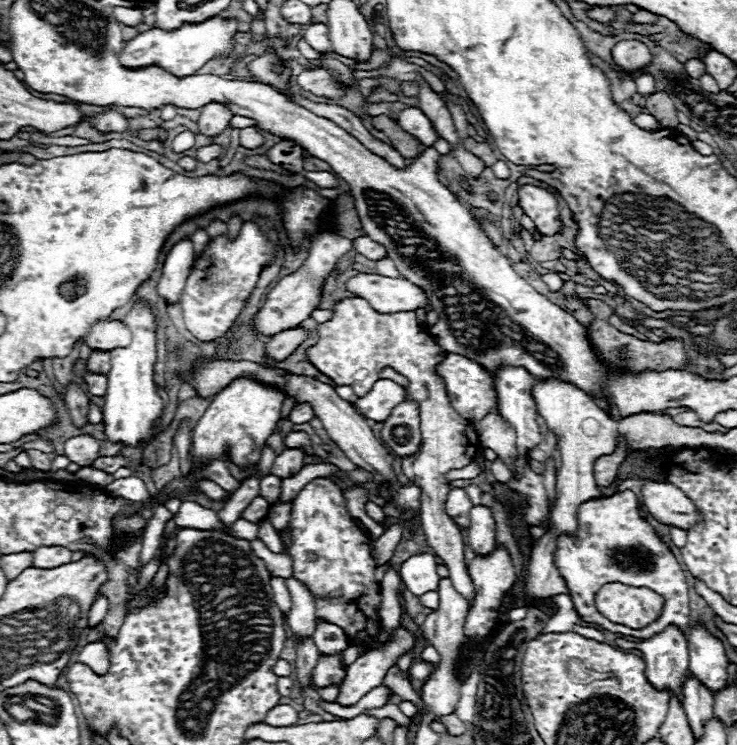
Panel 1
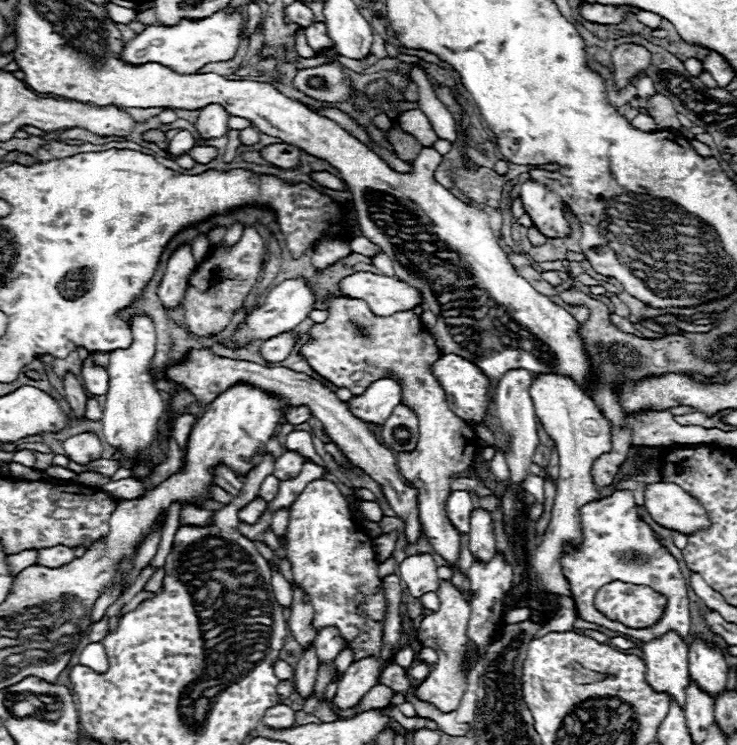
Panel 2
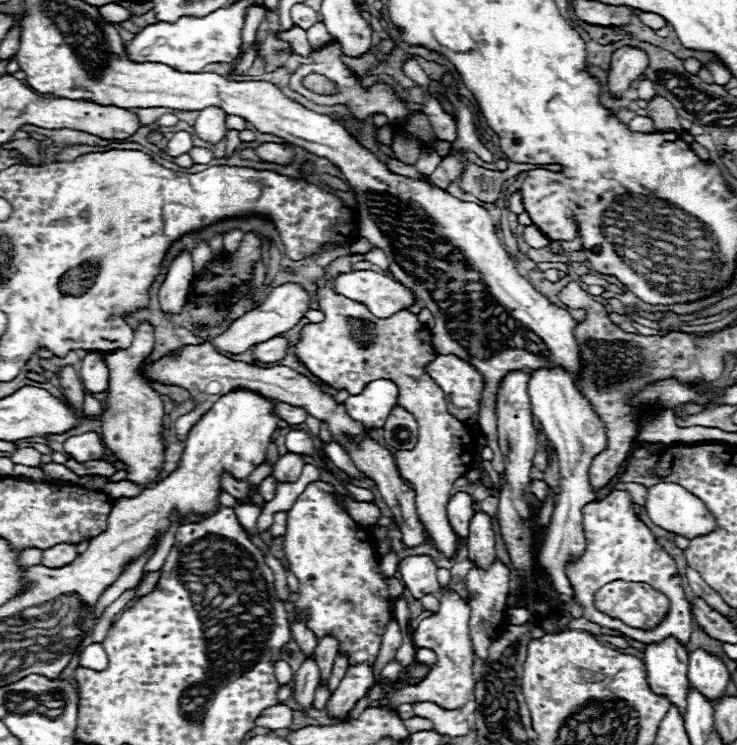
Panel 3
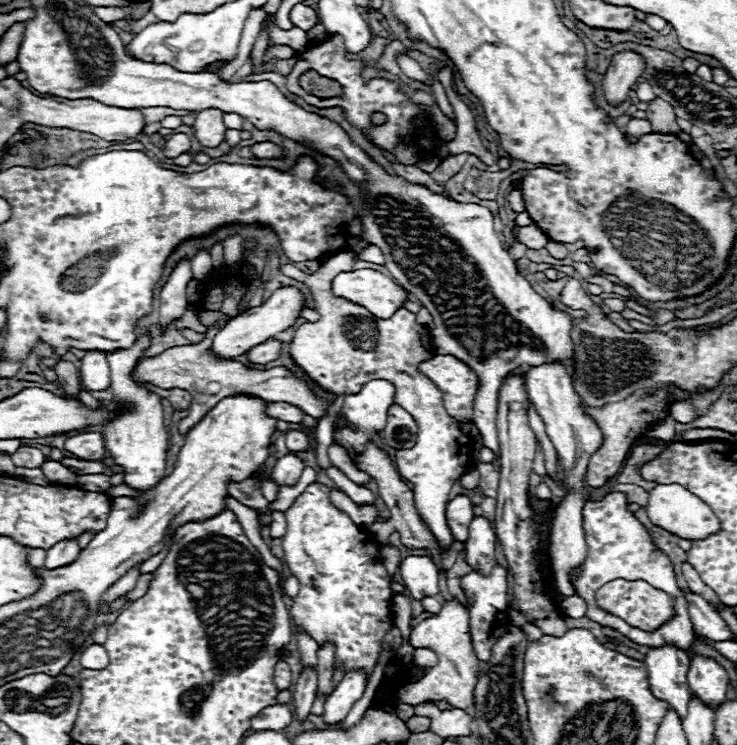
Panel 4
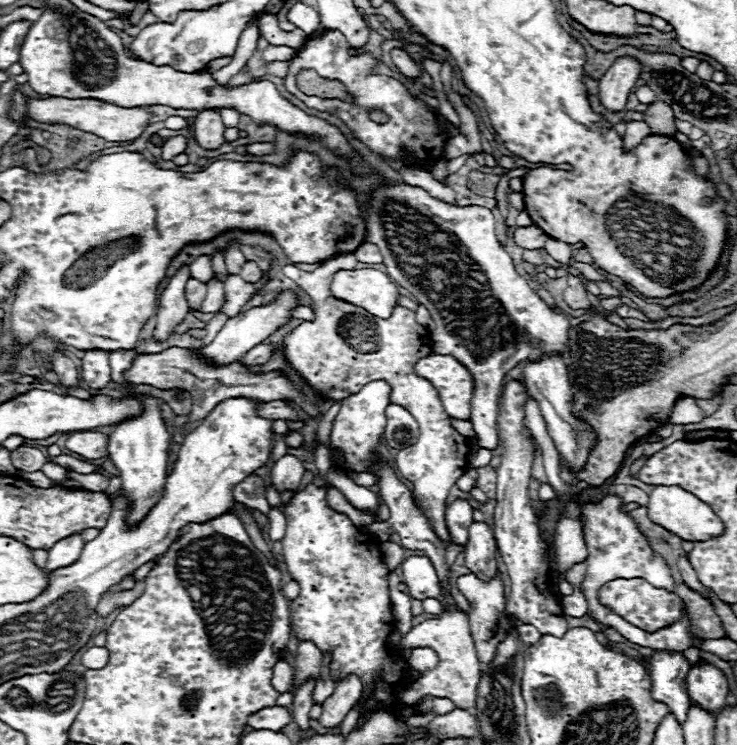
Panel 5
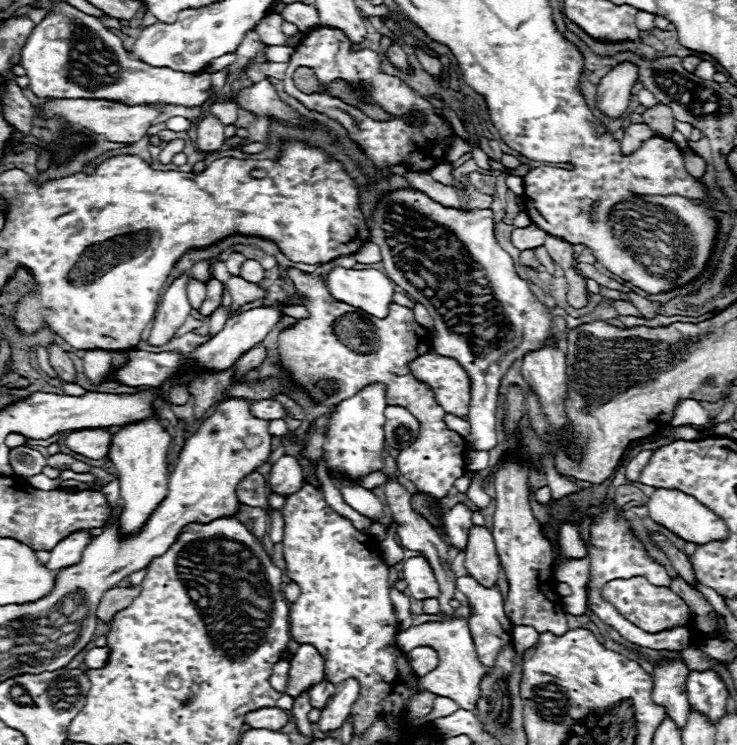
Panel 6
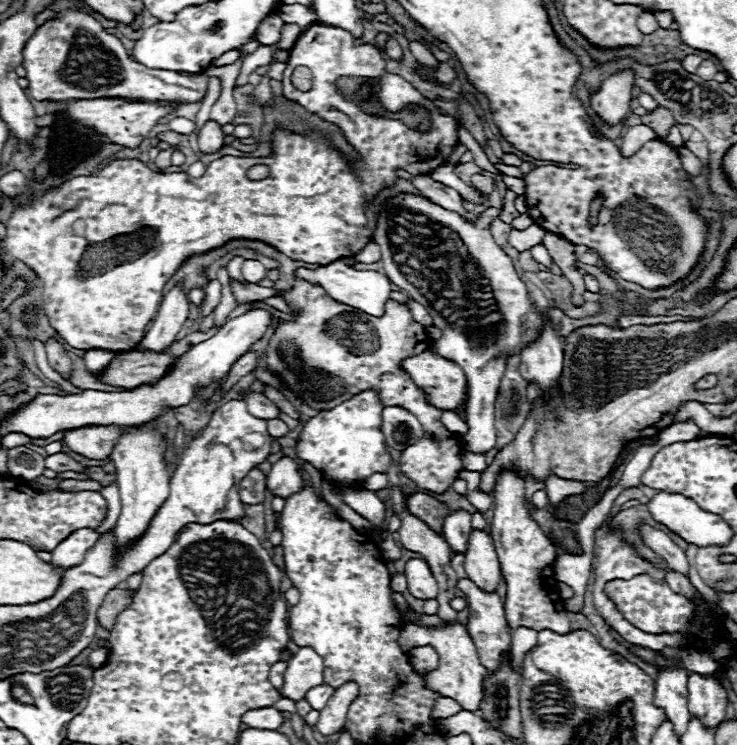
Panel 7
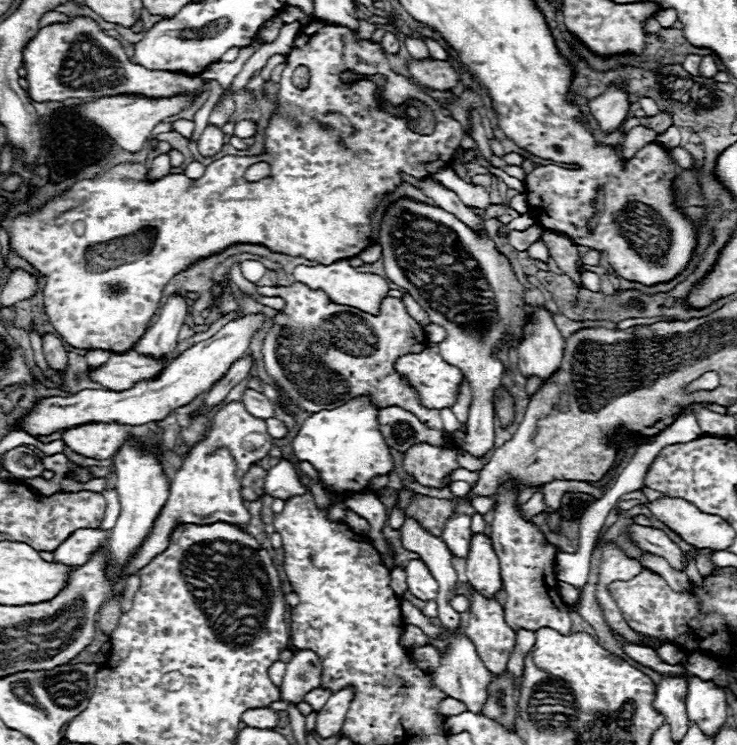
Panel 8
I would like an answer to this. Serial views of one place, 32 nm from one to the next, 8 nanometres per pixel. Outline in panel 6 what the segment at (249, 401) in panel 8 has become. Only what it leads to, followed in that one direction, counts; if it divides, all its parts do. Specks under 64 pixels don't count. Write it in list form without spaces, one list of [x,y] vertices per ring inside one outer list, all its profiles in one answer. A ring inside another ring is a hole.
[[[250,400],[250,410],[254,416],[264,418],[264,420],[276,420],[276,418],[286,416],[284,408],[274,400]]]

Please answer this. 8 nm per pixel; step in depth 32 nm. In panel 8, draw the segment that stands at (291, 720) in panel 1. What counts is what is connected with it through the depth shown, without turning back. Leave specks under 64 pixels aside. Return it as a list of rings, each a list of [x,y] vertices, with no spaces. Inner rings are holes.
[[[254,708],[242,714],[242,722],[250,728],[274,728],[278,724],[278,714],[270,708]]]

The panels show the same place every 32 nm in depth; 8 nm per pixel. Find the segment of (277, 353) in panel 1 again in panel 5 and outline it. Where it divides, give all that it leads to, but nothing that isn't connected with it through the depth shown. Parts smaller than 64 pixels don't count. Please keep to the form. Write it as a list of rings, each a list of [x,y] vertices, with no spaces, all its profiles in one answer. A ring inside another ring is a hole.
[[[258,344],[254,346],[252,350],[248,350],[244,354],[244,358],[240,360],[240,364],[244,368],[250,368],[250,366],[258,366],[258,364],[264,364],[272,358],[272,346],[266,346],[266,344]]]

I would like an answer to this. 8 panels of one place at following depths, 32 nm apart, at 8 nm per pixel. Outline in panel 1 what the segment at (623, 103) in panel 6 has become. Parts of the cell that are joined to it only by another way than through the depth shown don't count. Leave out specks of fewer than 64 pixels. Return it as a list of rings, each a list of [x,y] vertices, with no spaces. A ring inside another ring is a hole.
[[[624,40],[614,46],[612,60],[618,66],[620,74],[634,74],[636,70],[642,70],[646,68],[646,64],[650,64],[652,54],[642,42]]]

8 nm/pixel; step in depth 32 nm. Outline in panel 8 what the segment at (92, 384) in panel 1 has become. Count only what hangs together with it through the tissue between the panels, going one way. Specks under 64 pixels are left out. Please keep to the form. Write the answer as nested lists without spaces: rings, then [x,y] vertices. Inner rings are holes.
[[[88,350],[86,352],[86,362],[90,366],[100,366],[100,364],[104,364],[110,358],[110,354],[112,352],[106,352],[106,350]]]

